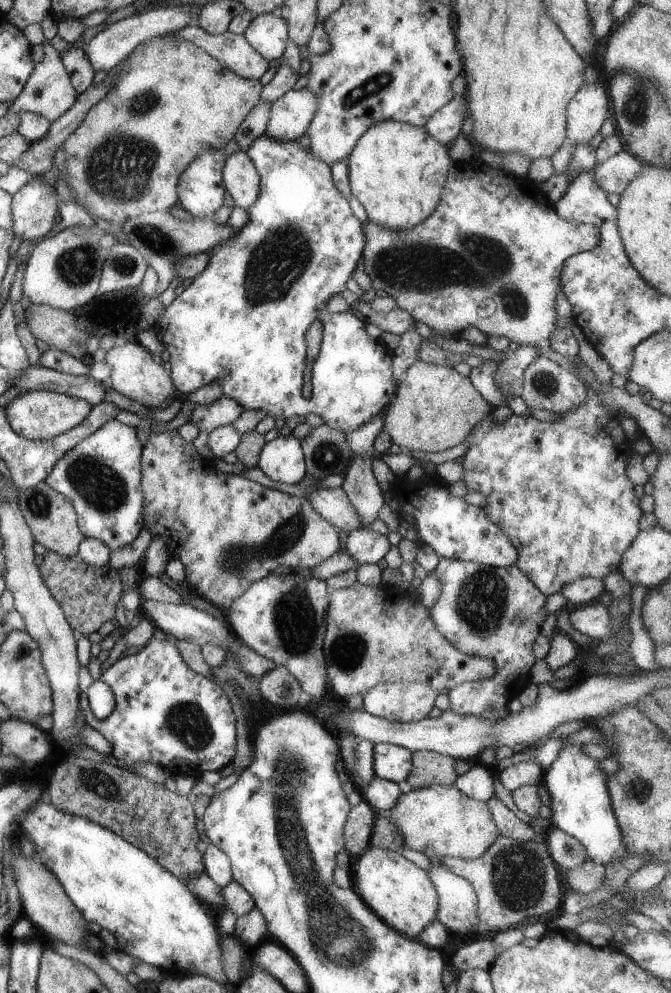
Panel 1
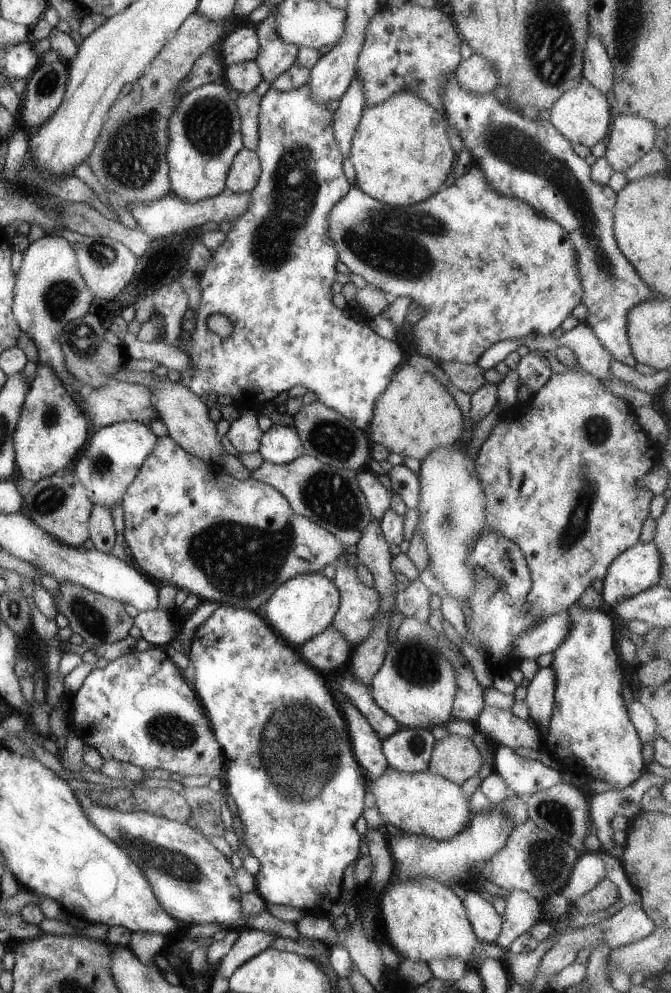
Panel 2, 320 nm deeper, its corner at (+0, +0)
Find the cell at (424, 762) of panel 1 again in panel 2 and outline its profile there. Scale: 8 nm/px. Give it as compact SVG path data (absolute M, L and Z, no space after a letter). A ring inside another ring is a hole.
M448 733L436 740L429 760L429 771L461 785L478 775L482 765L482 754L471 738Z

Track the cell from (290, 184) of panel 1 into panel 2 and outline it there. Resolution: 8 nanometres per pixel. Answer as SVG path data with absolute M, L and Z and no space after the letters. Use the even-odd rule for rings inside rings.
M306 83L304 86L295 89L288 89L286 92L280 92L275 88L270 90L260 99L258 130L259 141L256 154L261 162L261 173L256 186L251 190L251 201L248 210L233 224L232 229L226 234L226 240L216 251L212 251L212 258L208 263L207 269L198 276L200 288L202 288L202 300L196 315L196 327L192 337L192 348L190 348L189 357L192 359L193 368L182 373L180 382L188 387L192 392L204 398L216 392L218 396L230 395L233 398L233 404L241 410L258 410L264 404L273 402L282 392L288 392L290 388L301 384L312 391L318 401L322 401L327 407L337 410L348 420L352 420L354 426L368 432L367 426L373 415L378 396L380 396L389 386L396 370L403 364L402 352L396 341L391 341L380 337L370 329L369 318L358 318L350 310L340 310L334 306L333 294L331 290L336 276L334 264L338 262L337 252L334 241L329 235L328 215L332 207L352 188L352 183L344 175L342 169L343 154L341 148L336 142L333 126L334 113L326 107L326 104L315 101L311 93L311 86ZM212 314L224 314L230 320L234 327L234 333L228 338L220 337L218 334L208 329L208 316Z

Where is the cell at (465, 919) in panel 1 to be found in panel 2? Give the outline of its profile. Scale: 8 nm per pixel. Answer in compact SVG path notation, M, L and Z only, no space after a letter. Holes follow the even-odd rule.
M472 888L466 889L463 905L474 934L482 942L496 944L503 925L503 918L498 915L494 905Z

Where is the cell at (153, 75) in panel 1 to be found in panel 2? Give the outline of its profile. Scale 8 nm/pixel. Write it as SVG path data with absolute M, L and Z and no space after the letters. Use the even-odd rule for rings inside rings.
M194 11L186 17L186 20L177 28L176 34L169 40L158 56L152 61L148 72L144 73L136 82L133 82L133 89L125 96L120 96L110 107L106 120L100 131L100 136L95 147L87 158L88 166L104 186L111 200L115 200L120 206L126 203L139 203L161 199L171 194L171 182L169 179L169 164L165 152L168 144L168 119L171 119L179 100L186 93L180 89L181 80L192 70L194 63L206 52L212 50L216 44L228 34L231 29L240 26L239 19L232 16L217 23L208 17Z

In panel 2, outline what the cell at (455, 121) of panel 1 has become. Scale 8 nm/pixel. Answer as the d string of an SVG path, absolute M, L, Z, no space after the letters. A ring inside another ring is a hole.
M472 53L467 59L462 59L456 70L460 84L471 93L493 92L499 84L497 70L489 58Z

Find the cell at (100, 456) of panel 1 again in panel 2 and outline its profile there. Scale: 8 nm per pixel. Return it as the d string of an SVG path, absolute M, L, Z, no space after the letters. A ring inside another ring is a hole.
M136 421L117 422L104 428L92 430L89 441L80 456L75 460L72 472L84 483L89 494L89 499L94 505L102 505L112 509L115 504L122 502L128 485L134 480L147 456L156 448L158 439L149 425Z

